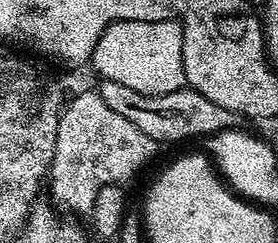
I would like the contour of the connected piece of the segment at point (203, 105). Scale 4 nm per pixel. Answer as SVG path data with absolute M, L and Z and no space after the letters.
M101 80L96 85L97 95L107 102L110 110L115 110L122 118L127 118L127 122L139 126L143 134L147 134L152 140L164 142L164 140L193 140L196 136L206 138L215 135L217 132L236 129L239 118L231 110L219 106L216 102L211 102L211 98L203 98L191 87L180 88L171 94L159 94L158 96L148 96L139 94L139 90L131 90L128 86L123 86L119 82Z

